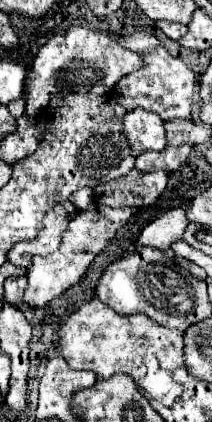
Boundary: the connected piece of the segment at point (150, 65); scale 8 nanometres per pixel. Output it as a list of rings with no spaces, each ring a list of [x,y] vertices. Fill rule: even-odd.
[[[136,32],[130,36],[120,38],[122,46],[128,50],[134,50],[142,56],[144,68],[140,70],[140,76],[124,76],[116,88],[112,88],[112,96],[120,106],[124,106],[128,112],[134,108],[144,108],[148,112],[158,114],[162,120],[176,120],[176,118],[190,118],[192,114],[192,96],[196,92],[196,76],[190,66],[182,62],[182,58],[176,58],[168,54],[156,36],[148,32]]]

